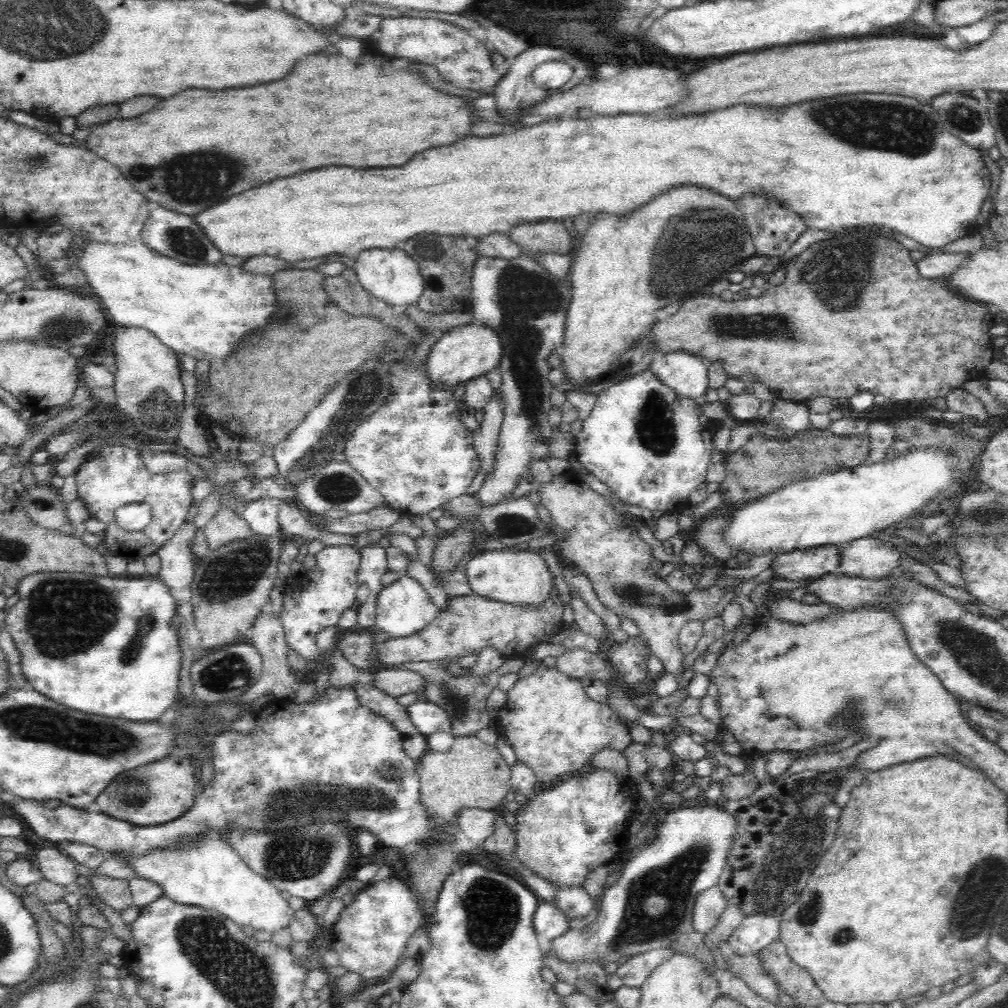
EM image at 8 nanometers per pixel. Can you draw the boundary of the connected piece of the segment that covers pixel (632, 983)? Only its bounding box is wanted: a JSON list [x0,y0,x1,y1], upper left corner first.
[616,947,678,988]

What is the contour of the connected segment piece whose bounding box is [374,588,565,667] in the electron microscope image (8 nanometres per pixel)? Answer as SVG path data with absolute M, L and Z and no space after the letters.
M557 588L540 608L502 604L476 594L448 597L447 601L448 606L440 609L436 619L421 632L375 644L376 661L402 667L406 663L451 660L478 654L486 647L494 647L505 659L524 660L534 645L548 643L564 630L562 618L565 606L558 596Z

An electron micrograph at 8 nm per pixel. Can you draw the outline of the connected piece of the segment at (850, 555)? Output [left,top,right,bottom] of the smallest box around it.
[838,536,900,580]

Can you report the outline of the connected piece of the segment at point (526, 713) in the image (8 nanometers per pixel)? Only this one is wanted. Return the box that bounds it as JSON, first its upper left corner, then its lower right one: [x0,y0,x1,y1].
[497,665,633,788]

